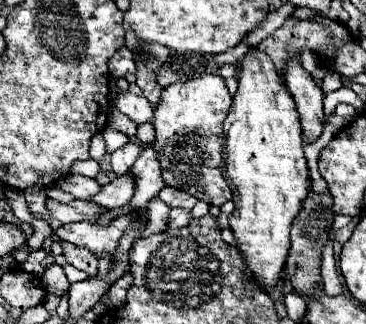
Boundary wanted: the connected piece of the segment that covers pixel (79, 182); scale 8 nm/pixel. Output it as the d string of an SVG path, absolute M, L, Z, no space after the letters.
M67 174L65 178L61 178L59 186L65 190L65 192L71 192L77 200L87 200L91 196L95 196L101 186L93 180L93 178L87 178L87 176L75 176L75 174Z

